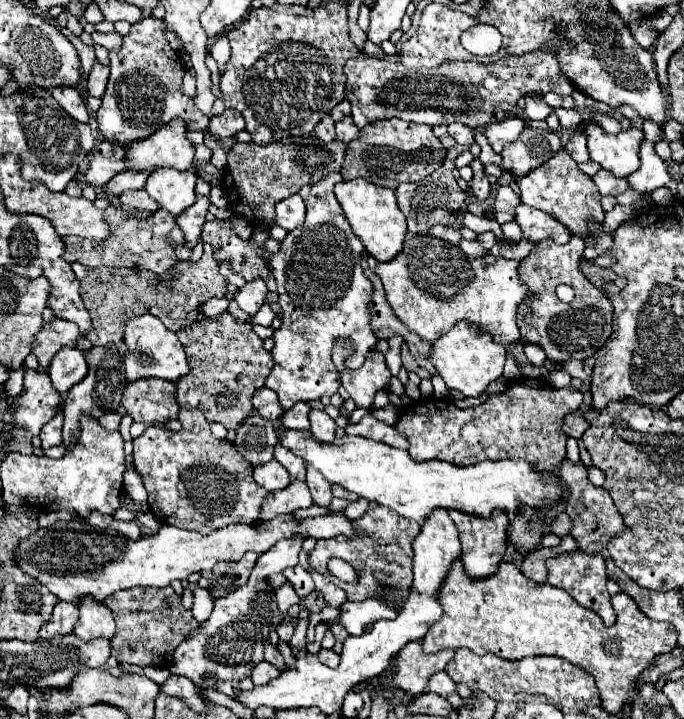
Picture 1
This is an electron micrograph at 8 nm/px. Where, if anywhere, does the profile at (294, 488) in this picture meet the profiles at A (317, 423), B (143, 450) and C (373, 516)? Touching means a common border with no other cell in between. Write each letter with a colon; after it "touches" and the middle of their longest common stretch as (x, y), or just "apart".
A: apart
B: touches (261, 507)
C: apart

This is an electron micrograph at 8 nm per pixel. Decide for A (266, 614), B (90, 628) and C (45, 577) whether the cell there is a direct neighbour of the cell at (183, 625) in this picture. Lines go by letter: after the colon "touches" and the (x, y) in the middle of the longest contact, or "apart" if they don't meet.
A: touches (180, 643)
B: touches (113, 618)
C: touches (135, 587)

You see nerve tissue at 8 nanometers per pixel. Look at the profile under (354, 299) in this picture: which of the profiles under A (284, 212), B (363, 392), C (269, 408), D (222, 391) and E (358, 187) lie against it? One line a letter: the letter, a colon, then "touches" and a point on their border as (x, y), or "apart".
A: touches (304, 218)
B: touches (362, 362)
C: touches (276, 395)
D: touches (272, 368)
E: touches (346, 216)

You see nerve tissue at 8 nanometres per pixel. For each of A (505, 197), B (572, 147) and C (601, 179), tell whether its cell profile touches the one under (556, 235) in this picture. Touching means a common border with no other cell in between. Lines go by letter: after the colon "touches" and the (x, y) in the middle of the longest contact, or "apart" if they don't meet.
A: touches (514, 210)
B: apart
C: apart

